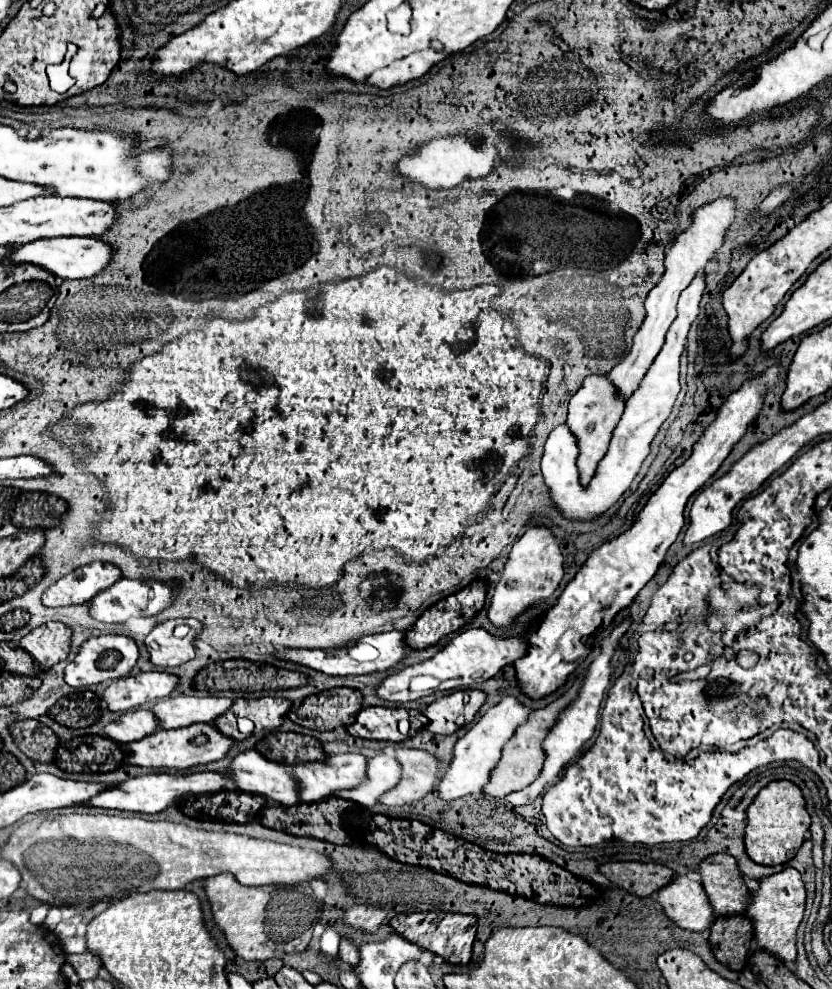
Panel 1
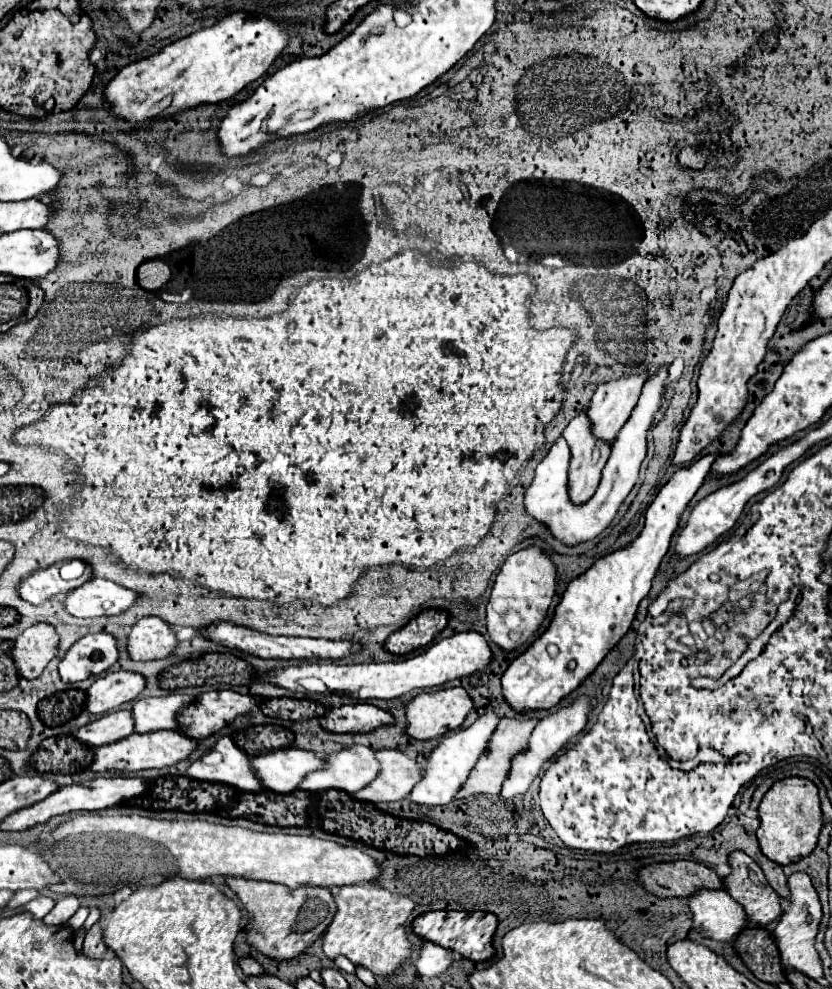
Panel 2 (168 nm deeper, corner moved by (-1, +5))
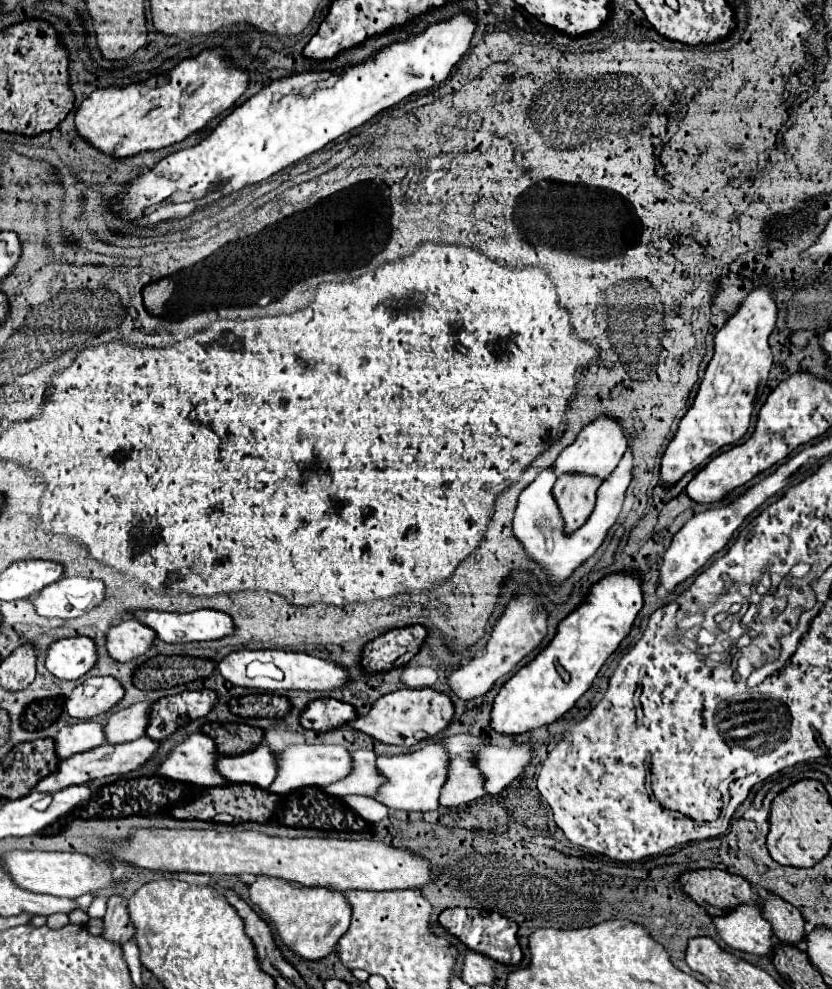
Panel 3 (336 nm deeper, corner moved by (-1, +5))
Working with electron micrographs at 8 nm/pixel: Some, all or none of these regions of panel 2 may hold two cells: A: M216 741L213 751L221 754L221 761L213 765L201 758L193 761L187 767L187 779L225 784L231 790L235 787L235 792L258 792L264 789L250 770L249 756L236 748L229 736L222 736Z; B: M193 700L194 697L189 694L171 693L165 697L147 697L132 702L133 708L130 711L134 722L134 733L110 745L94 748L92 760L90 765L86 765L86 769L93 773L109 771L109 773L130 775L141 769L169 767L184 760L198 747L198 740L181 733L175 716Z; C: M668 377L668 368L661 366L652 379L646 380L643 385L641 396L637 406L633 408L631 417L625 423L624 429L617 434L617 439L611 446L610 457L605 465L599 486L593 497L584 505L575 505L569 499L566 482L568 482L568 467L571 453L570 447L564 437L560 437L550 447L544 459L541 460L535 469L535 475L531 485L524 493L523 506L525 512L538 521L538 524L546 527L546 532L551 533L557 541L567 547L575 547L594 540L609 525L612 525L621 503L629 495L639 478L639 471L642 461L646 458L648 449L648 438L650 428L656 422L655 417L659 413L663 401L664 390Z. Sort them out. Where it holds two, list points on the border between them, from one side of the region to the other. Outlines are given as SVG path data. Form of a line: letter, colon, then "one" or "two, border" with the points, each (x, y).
A: one
B: two, border (178, 729), (156, 731), (134, 733)
C: one

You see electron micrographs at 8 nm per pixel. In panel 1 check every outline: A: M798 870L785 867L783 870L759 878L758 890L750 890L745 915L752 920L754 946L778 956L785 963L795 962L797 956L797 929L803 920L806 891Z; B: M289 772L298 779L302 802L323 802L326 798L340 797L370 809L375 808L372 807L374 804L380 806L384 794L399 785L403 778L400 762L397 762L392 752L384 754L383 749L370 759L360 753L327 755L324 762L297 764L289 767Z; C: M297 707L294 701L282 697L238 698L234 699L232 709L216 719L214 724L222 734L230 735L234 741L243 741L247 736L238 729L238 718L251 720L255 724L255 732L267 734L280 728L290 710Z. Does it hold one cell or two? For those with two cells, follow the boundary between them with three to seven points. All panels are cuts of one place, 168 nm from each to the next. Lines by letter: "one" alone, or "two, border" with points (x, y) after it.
A: one
B: two, border (368, 758), (367, 779), (354, 788), (342, 789), (337, 796)
C: one

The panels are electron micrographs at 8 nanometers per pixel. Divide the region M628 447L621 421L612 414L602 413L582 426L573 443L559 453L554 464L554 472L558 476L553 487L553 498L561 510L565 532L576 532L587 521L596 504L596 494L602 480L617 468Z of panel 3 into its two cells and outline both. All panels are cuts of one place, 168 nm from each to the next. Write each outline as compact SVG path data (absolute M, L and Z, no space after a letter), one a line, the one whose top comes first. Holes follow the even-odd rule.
M598 414L591 422L582 426L573 443L559 453L554 464L554 472L558 476L567 472L586 473L588 476L598 476L600 480L604 480L617 468L617 464L621 457L624 457L628 447L621 421L612 414Z
M567 472L557 476L553 498L561 510L565 532L576 532L587 521L596 504L596 494L602 480L586 473Z

